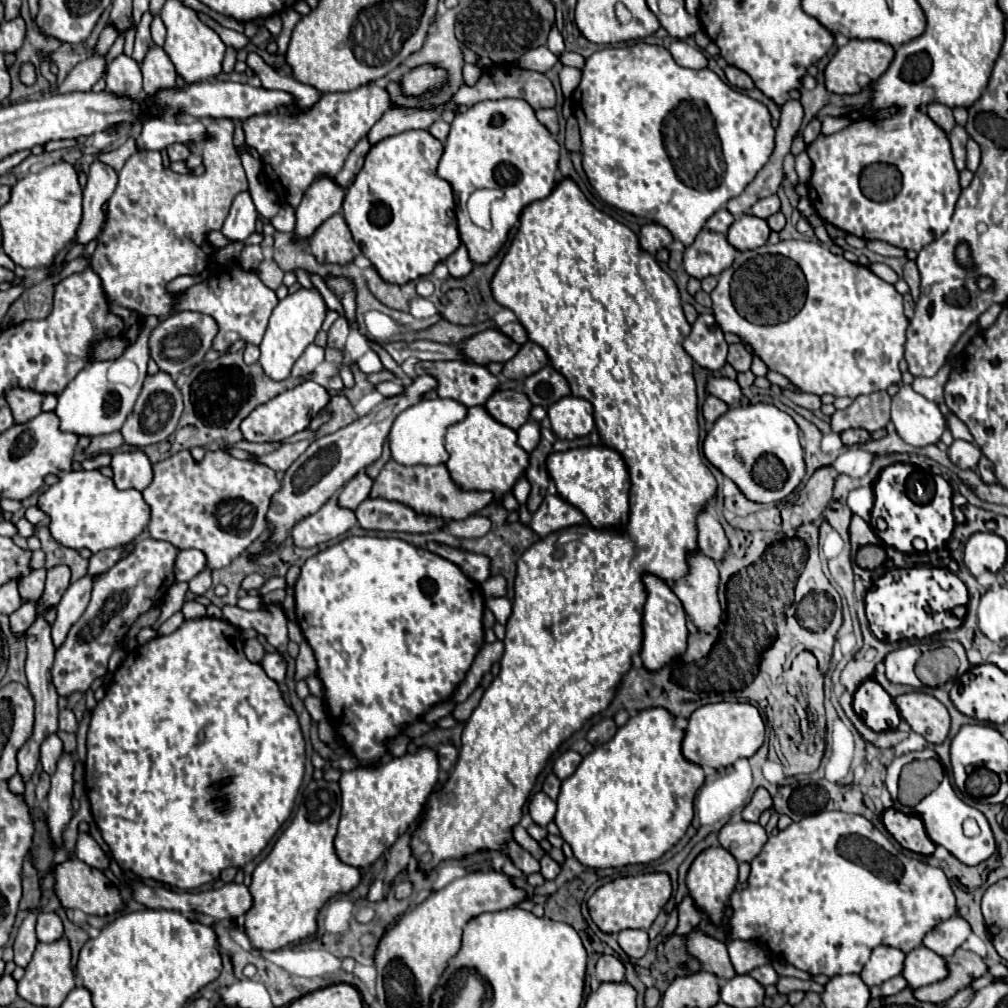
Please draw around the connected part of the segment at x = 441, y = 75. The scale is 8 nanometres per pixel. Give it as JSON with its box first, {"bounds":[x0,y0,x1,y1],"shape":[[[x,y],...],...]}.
{"bounds":[401,66,445,94],"shape":[[[419,66],[407,72],[401,78],[401,86],[405,94],[421,94],[423,90],[437,88],[445,82],[445,70],[435,68],[435,66]]]}

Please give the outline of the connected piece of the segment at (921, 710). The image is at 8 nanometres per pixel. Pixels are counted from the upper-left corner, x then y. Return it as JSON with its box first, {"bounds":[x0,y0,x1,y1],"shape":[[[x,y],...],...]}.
{"bounds":[895,692,949,744],"shape":[[[909,692],[895,698],[901,718],[913,732],[921,734],[929,744],[941,744],[949,734],[949,712],[933,696],[923,692]]]}

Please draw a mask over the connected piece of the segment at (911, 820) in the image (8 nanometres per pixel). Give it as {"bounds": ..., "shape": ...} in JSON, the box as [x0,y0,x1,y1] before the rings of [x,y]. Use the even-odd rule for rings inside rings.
{"bounds":[883,808,935,856],"shape":[[[889,808],[883,812],[883,824],[885,824],[887,832],[891,832],[891,836],[905,850],[911,850],[911,852],[923,854],[923,856],[931,856],[935,852],[935,844],[933,844],[933,840],[929,840],[925,826],[921,824],[921,820],[917,816],[913,816],[913,814],[909,816],[895,808]]]}

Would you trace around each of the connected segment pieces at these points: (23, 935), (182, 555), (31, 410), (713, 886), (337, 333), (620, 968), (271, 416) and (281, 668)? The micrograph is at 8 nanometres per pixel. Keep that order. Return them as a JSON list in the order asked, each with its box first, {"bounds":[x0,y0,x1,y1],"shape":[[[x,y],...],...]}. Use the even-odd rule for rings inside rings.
[{"bounds":[13,914,37,968],"shape":[[[29,914],[23,924],[19,926],[19,932],[15,936],[13,942],[13,950],[15,950],[15,964],[25,968],[29,964],[29,960],[33,958],[35,946],[37,946],[37,936],[35,936],[35,918],[37,914]]]},{"bounds":[175,550,207,582],"shape":[[[181,550],[175,560],[175,580],[189,582],[197,576],[207,564],[207,558],[201,550]]]},{"bounds":[5,388,41,422],"shape":[[[11,388],[5,392],[5,400],[11,406],[15,422],[27,422],[41,412],[41,394],[29,392],[25,388]]]},{"bounds":[687,846,737,924],"shape":[[[711,846],[711,848],[703,850],[693,860],[689,874],[687,874],[687,888],[689,888],[689,894],[693,896],[697,908],[703,910],[717,924],[723,918],[725,904],[727,904],[731,892],[735,890],[735,884],[737,884],[737,860],[721,846],[715,846],[715,848]]]},{"bounds":[329,316,351,350],"shape":[[[339,316],[339,318],[335,320],[335,324],[329,328],[329,346],[343,350],[349,332],[351,332],[351,328],[349,328],[347,318],[345,318],[345,316]]]},{"bounds":[597,954,625,982],"shape":[[[603,954],[597,960],[597,978],[601,982],[624,982],[625,966],[617,956],[607,956]]]},{"bounds":[241,380,329,442],"shape":[[[309,380],[303,382],[291,390],[285,390],[283,394],[275,396],[273,400],[257,406],[243,422],[241,422],[241,430],[243,430],[243,438],[247,442],[281,442],[289,436],[293,436],[295,432],[301,432],[309,426],[309,422],[325,408],[325,404],[329,402],[329,394],[323,386],[319,386],[317,382]]]},{"bounds":[261,652,287,684],"shape":[[[279,652],[265,654],[265,658],[261,660],[261,666],[263,666],[263,670],[267,672],[267,676],[269,676],[271,680],[275,680],[277,684],[285,682],[285,674],[287,674],[287,662],[285,662],[285,658],[283,658]]]}]

